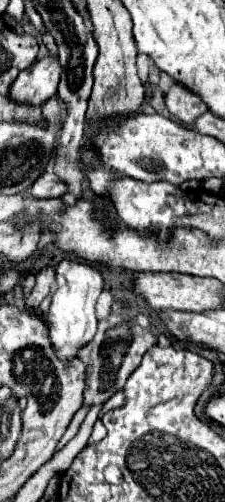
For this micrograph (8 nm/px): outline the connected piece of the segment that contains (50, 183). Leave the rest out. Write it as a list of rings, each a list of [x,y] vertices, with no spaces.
[[[43,174],[35,180],[31,194],[37,198],[61,198],[67,194],[67,186],[57,174]]]

